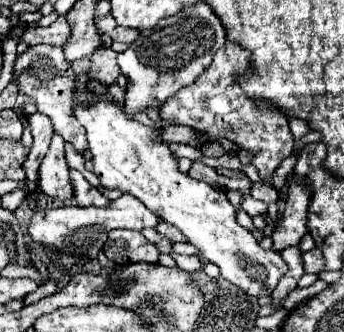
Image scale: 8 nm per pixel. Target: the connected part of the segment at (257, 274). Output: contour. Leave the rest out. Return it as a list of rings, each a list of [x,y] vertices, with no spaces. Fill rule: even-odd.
[[[88,72],[78,74],[72,98],[76,102],[74,116],[88,134],[94,174],[100,184],[136,196],[160,220],[174,224],[198,248],[198,258],[216,264],[230,284],[258,298],[272,294],[278,278],[286,274],[286,264],[274,250],[264,250],[252,232],[238,224],[236,208],[226,198],[226,192],[180,172],[178,158],[174,158],[168,142],[160,140],[160,130],[128,118],[110,90],[94,92],[88,88],[90,80]]]

